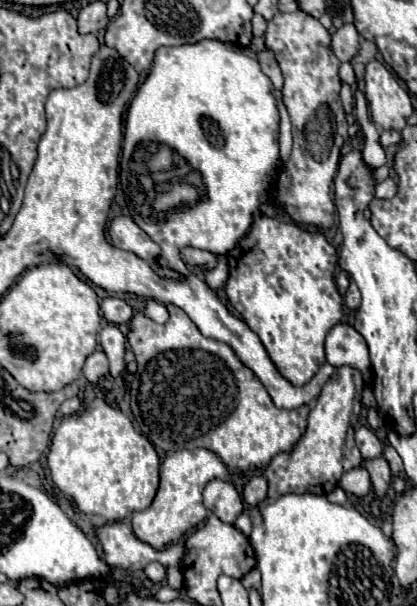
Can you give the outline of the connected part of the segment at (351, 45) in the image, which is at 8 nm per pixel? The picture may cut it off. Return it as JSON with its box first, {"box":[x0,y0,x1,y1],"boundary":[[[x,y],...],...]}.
{"box":[332,23,358,61],"boundary":[[[352,23],[342,25],[332,35],[332,51],[340,61],[350,61],[358,51],[358,31]]]}

